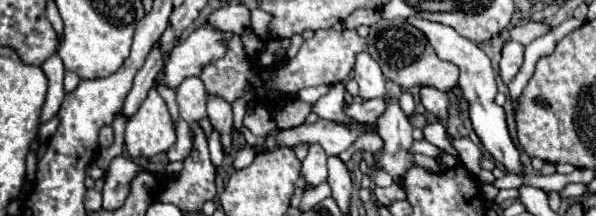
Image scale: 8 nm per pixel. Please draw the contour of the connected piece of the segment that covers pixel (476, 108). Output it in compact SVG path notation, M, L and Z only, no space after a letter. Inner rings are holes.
M408 19L408 23L412 23L416 29L420 29L430 45L434 47L436 55L444 61L454 63L460 69L460 79L458 79L458 87L462 91L464 101L468 103L468 113L470 113L470 121L472 121L472 129L476 131L476 135L480 137L484 149L496 159L496 163L500 163L508 173L514 175L522 175L524 173L524 165L520 161L520 151L516 149L508 127L506 127L506 113L500 105L496 105L494 97L498 93L496 87L496 71L490 65L490 59L486 57L486 53L472 41L468 41L466 37L458 35L452 27L446 27L442 23L432 23L432 21L424 21L424 19Z

